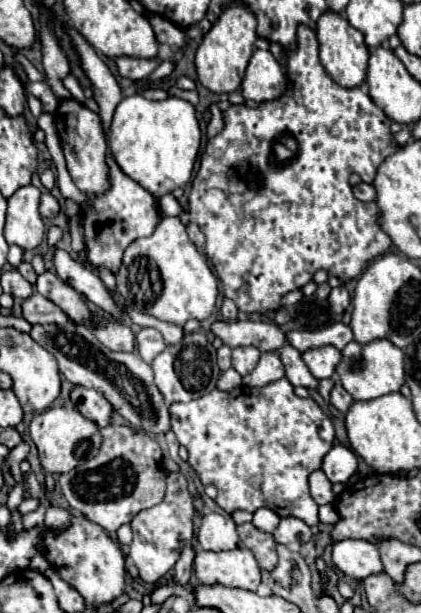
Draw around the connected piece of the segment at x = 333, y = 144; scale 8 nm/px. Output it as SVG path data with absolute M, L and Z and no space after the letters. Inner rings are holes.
M299 26L299 28L297 28L297 38L299 38L299 48L293 50L293 52L287 52L289 64L287 64L287 90L285 90L285 94L283 94L281 98L277 98L277 100L271 100L271 102L263 104L261 108L231 106L227 112L223 112L223 116L225 116L225 128L223 128L215 138L211 138L211 140L207 142L207 148L205 148L205 152L203 152L203 156L201 156L199 174L197 174L195 180L193 180L193 190L191 190L191 196L189 196L189 210L185 212L185 218L181 218L185 224L187 224L187 222L197 222L197 224L199 224L199 228L203 230L203 234L205 234L205 238L207 238L205 254L207 254L207 258L213 262L213 268L215 268L215 272L217 272L217 276L219 276L219 280L221 280L221 284L223 284L223 296L229 298L229 300L233 300L233 302L237 304L237 308L239 308L241 312L247 312L247 314L279 310L279 308L281 308L281 298L283 298L287 292L297 290L297 288L303 288L307 282L311 282L311 280L313 280L313 274L315 274L317 270L327 270L331 276L339 276L339 278L343 278L345 282L347 282L347 280L353 280L353 278L357 278L357 276L363 272L363 268L365 268L371 260L375 260L377 256L385 254L385 252L389 250L389 246L391 246L391 238L383 232L383 228L381 228L381 224L379 224L381 212L379 212L377 204L375 204L375 202L361 202L361 200L357 200L355 194L353 194L353 190L351 190L351 186L349 186L349 176L351 176L353 172L359 174L361 180L365 180L367 184L375 182L377 166L381 166L381 162L385 162L385 158L389 158L389 154L393 154L393 150L399 150L399 148L401 148L401 144L395 142L393 132L391 132L391 128L389 128L389 126L391 126L391 118L373 102L373 98L369 96L369 90L367 90L365 84L359 86L359 88L347 90L347 88L341 88L339 84L333 82L333 78L325 72L325 68L323 68L323 64L321 64L321 60L319 60L319 42L317 42L317 36L315 36L313 30L309 30L307 26ZM233 142L241 142L241 144L243 144L243 158L241 158L243 164L245 164L243 170L237 170L237 166L231 166L231 164L227 162L227 158L225 158L227 148L229 148ZM215 172L231 172L235 178L241 178L241 180L249 182L249 190L259 192L259 194L265 194L267 200L269 200L269 206L263 208L263 210L259 210L259 212L255 212L255 214L249 216L249 218L245 218L245 216L239 218L237 212L235 212L235 220L237 220L239 224L237 224L237 222L231 222L233 218L227 216L227 208L233 208L233 206L229 204L225 192L221 192L221 190L207 190L207 188L205 188L207 180L209 180ZM215 200L217 200L217 204L219 204L221 208L225 208L225 212L213 214Z

